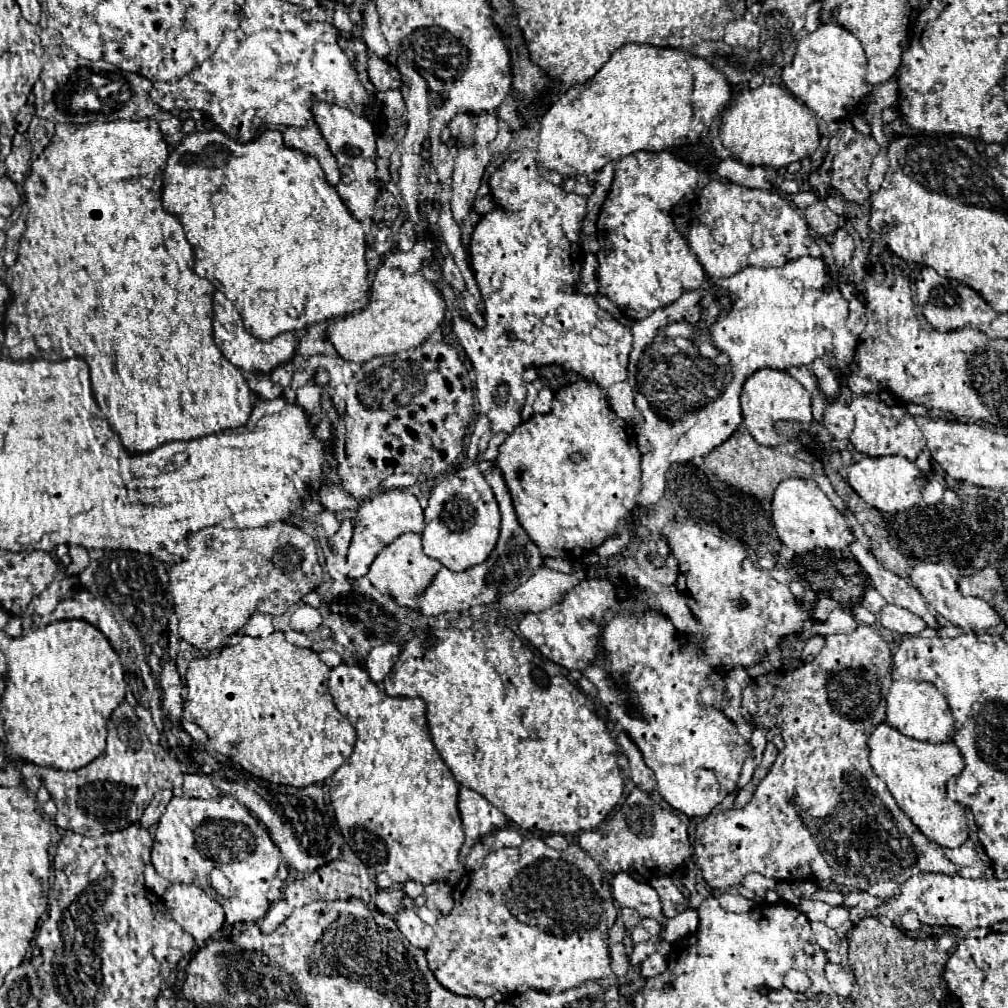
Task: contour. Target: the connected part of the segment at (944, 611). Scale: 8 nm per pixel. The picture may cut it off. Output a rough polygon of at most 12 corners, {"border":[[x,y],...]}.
{"border":[[917,563],[911,585],[963,631],[995,627],[993,605],[959,595],[945,563]]}

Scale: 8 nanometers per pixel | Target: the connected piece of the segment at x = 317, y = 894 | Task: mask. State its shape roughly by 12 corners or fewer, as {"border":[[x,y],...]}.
{"border":[[335,859],[285,887],[289,905],[371,903],[363,863]]}

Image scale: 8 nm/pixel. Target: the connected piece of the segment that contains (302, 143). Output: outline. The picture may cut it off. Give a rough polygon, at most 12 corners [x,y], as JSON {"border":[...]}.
{"border":[[285,127],[283,145],[313,155],[329,185],[339,169],[315,127]]}

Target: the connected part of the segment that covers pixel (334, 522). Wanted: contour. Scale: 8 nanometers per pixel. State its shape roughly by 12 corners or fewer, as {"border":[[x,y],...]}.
{"border":[[331,511],[317,513],[315,523],[333,533],[339,525],[337,515]]}

